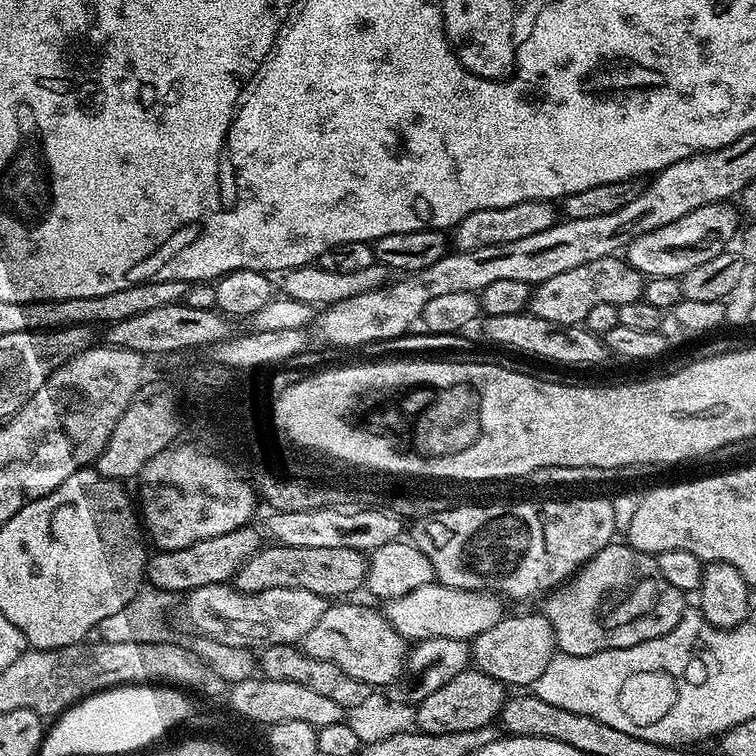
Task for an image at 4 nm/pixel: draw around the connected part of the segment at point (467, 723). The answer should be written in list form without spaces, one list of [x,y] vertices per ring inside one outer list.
[[[466,670],[458,674],[458,678],[450,678],[446,686],[434,690],[434,694],[430,694],[415,705],[415,727],[426,734],[454,734],[486,728],[497,719],[505,699],[505,685],[490,678],[488,674]]]

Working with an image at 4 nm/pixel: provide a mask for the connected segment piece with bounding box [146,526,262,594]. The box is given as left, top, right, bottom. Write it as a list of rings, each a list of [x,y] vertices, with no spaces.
[[[245,526],[230,530],[230,534],[218,534],[218,538],[206,538],[173,552],[153,551],[148,557],[146,580],[151,587],[173,594],[187,594],[198,586],[223,584],[235,577],[237,568],[245,564],[262,547],[262,536],[255,527]]]

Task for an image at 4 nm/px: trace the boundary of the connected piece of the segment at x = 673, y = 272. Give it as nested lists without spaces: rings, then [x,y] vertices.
[[[728,202],[707,204],[698,210],[690,210],[690,214],[685,214],[683,218],[678,218],[666,226],[658,226],[658,230],[650,230],[650,234],[638,234],[638,238],[634,238],[634,242],[630,242],[623,249],[622,258],[645,278],[684,276],[686,270],[694,270],[694,266],[699,266],[719,252],[725,251],[727,244],[724,243],[727,240],[728,243],[735,241],[742,220],[737,209],[732,209],[732,206]]]

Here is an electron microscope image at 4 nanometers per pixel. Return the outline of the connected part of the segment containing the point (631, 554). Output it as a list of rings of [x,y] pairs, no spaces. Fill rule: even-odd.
[[[627,542],[608,544],[567,582],[551,589],[546,599],[542,614],[554,630],[557,649],[565,656],[650,642],[674,630],[686,611],[686,593],[662,578],[655,555],[639,552]]]

